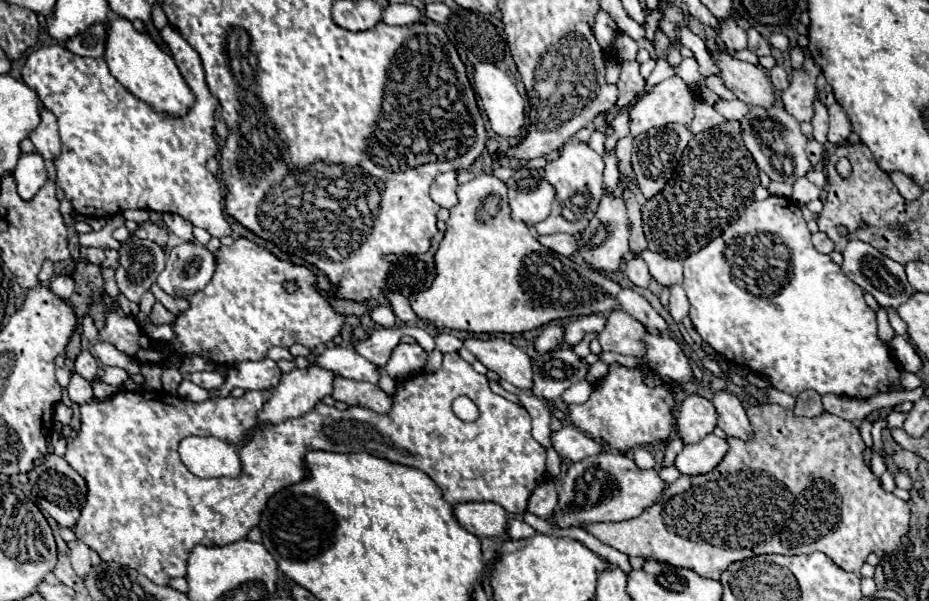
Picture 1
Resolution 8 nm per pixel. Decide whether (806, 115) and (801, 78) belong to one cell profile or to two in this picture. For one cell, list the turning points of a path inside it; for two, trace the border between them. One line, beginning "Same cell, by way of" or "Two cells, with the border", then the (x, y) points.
Same cell, by way of (800, 99)

